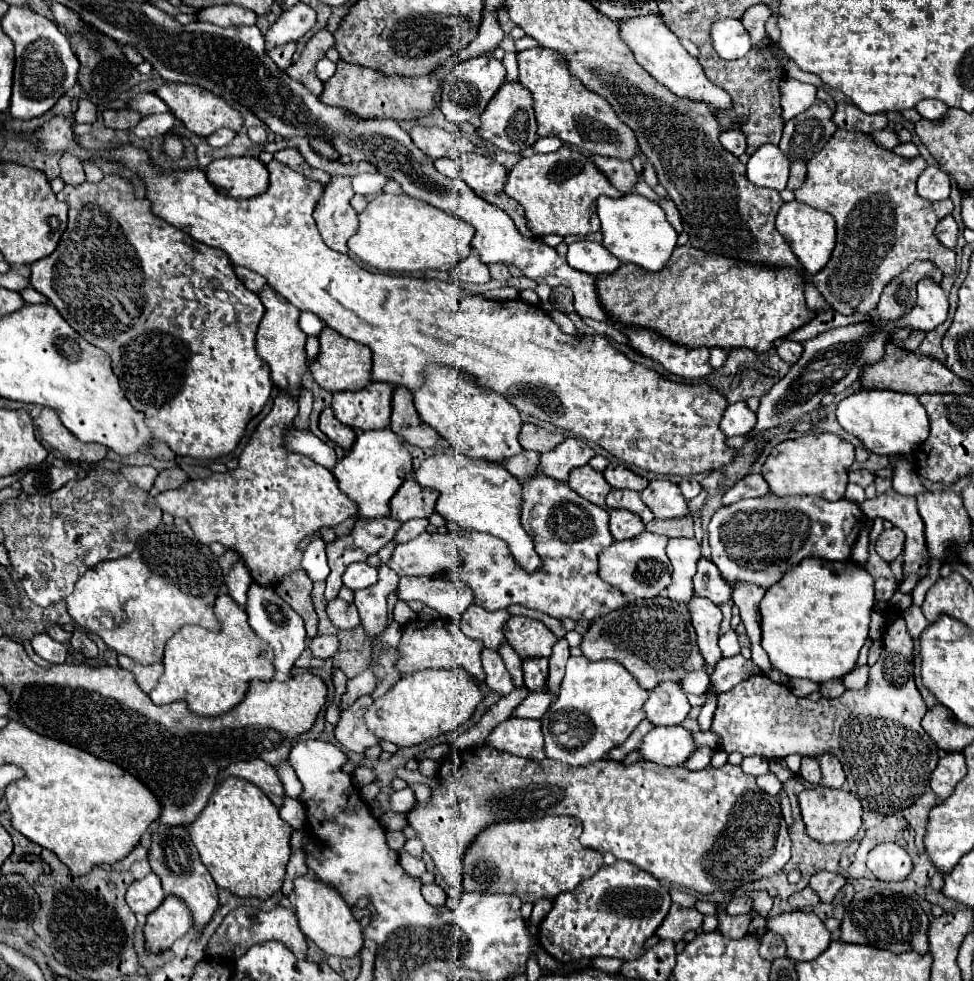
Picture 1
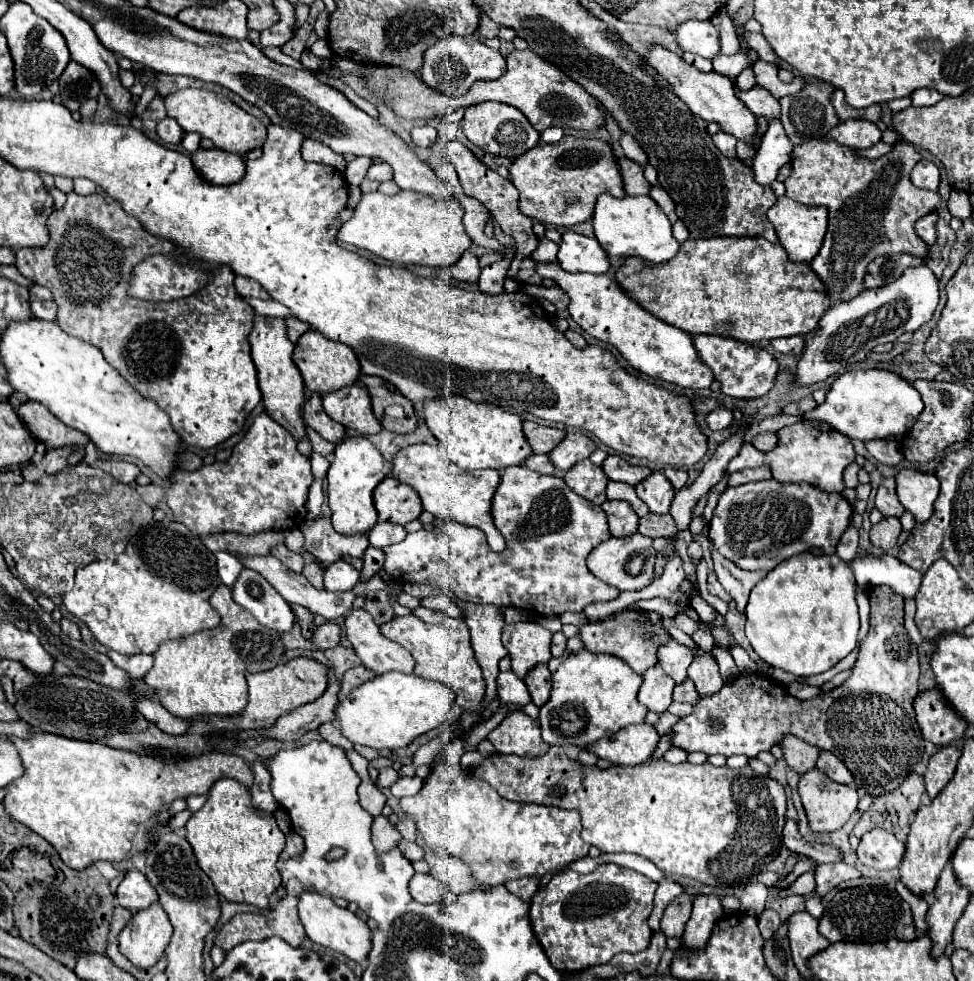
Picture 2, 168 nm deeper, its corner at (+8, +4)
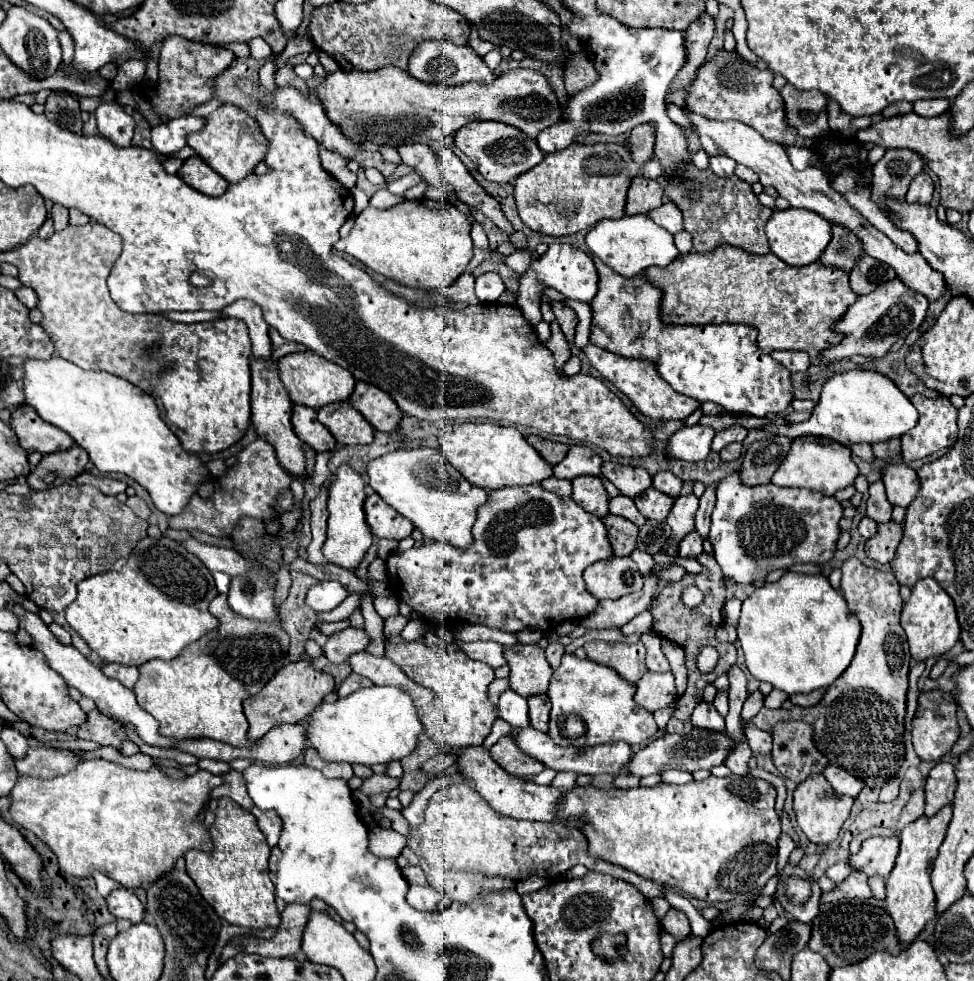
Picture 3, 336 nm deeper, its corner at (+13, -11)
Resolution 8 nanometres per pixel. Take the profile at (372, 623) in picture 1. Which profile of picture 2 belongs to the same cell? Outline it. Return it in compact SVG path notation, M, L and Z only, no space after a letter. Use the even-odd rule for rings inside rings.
M365 609L351 611L351 615L345 619L345 633L363 665L375 675L387 671L413 673L415 659L401 645L387 641L381 635L379 625Z

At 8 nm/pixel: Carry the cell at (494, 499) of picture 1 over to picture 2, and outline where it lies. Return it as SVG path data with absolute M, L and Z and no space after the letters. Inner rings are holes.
M419 443L419 445L407 445L397 451L397 455L391 461L391 475L411 485L417 495L421 497L423 509L431 513L433 517L455 521L467 527L477 527L485 533L487 543L493 551L505 549L505 541L501 533L497 533L497 527L493 525L493 519L489 517L489 505L491 497L499 485L499 471L495 469L479 469L479 471L463 471L453 461L447 459L445 451L437 451L437 445Z

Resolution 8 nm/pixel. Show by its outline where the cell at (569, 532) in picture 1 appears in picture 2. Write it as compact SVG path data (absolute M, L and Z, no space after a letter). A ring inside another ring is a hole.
M521 465L507 467L501 475L497 493L493 495L491 515L493 515L495 527L501 531L507 543L503 553L493 553L485 541L485 535L479 529L465 527L465 525L461 527L453 521L445 521L443 525L433 527L431 531L419 529L415 533L407 533L407 537L401 543L385 547L383 569L397 581L425 583L441 591L449 589L461 601L491 603L499 607L511 605L511 607L527 609L529 613L537 613L537 615L561 615L565 611L583 611L583 607L589 603L611 601L619 595L617 589L597 579L587 569L587 563L585 563L591 549L595 549L599 543L611 537L609 527L607 527L607 515L599 505L571 491L561 477L541 475Z

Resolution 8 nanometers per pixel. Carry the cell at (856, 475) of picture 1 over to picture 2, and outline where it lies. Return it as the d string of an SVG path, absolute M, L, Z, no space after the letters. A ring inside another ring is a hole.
M851 463L845 471L843 471L843 481L845 481L845 487L849 489L855 489L857 487L857 471L859 471L859 465L857 463Z

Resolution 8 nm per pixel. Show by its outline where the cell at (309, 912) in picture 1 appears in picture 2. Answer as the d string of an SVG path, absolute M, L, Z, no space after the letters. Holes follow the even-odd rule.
M313 891L301 893L299 895L299 919L305 927L307 937L313 943L319 943L331 951L337 951L357 963L367 959L367 955L371 951L371 931L369 931L367 923L363 919L359 919L355 913L351 913L349 909L337 907L333 903L333 899L323 897L319 893L313 893Z

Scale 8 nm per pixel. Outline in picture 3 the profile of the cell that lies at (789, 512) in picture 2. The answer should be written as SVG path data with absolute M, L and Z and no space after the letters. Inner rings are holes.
M732 474L716 488L716 506L708 540L722 574L740 584L750 584L754 580L764 580L772 570L790 568L802 562L830 562L836 552L834 544L840 534L840 518L842 506L822 492L778 488L774 484L748 488L740 482L738 474Z

